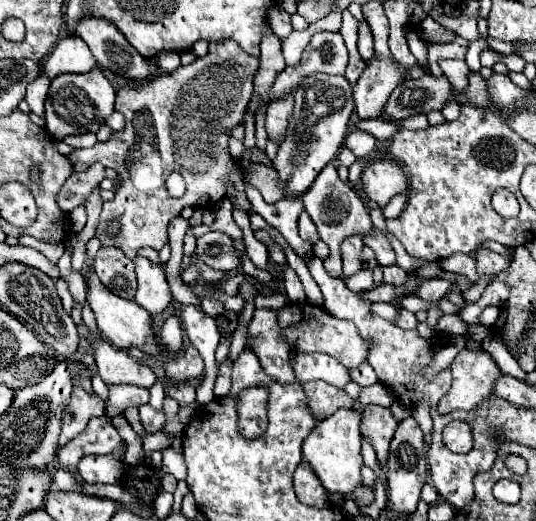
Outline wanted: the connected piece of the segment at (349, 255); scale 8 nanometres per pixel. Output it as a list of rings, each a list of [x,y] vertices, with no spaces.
[[[351,236],[349,240],[345,240],[343,244],[343,276],[341,280],[357,274],[363,268],[363,260],[361,260],[361,250],[363,250],[363,240],[359,236]]]

